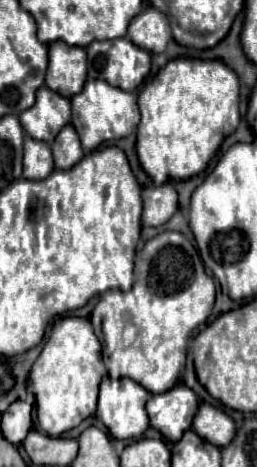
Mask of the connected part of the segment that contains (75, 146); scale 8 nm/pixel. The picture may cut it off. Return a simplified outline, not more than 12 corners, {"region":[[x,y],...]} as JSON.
{"region":[[65,125],[51,149],[57,169],[71,169],[83,157],[79,135]]}

